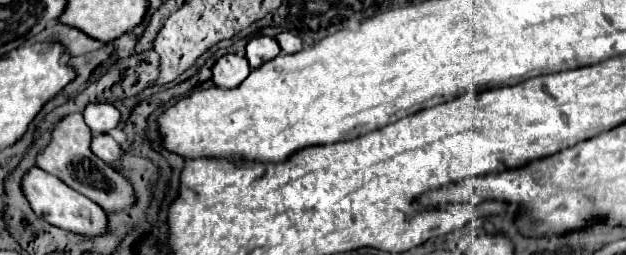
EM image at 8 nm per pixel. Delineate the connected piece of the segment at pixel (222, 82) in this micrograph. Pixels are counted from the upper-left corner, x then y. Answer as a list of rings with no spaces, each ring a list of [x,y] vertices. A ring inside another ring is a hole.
[[[227,54],[213,66],[213,82],[219,88],[237,88],[249,76],[249,72],[251,68],[243,56]]]

